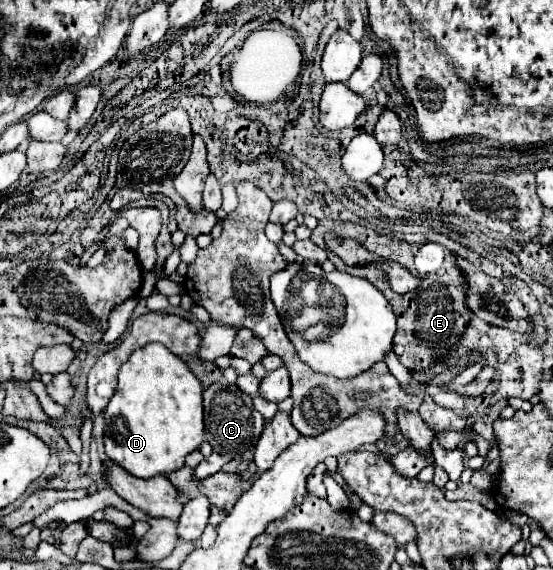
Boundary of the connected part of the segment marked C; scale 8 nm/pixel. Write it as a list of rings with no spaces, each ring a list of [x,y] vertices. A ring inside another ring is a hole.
[[[221,383],[209,385],[203,393],[203,407],[205,407],[205,439],[207,439],[207,443],[213,445],[213,453],[195,467],[193,479],[205,479],[205,477],[217,473],[237,453],[245,453],[245,451],[253,449],[263,431],[263,425],[265,425],[263,415],[259,411],[255,411],[255,407],[253,407],[253,399],[249,395],[241,393],[241,389],[237,385],[221,385]]]

